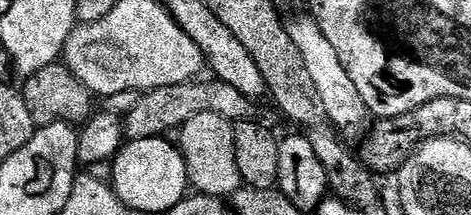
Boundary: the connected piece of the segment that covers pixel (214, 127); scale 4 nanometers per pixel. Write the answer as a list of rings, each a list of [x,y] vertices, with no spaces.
[[[197,114],[179,128],[178,136],[178,147],[188,171],[188,183],[199,195],[231,198],[242,187],[236,161],[233,121],[218,118],[218,114]]]

